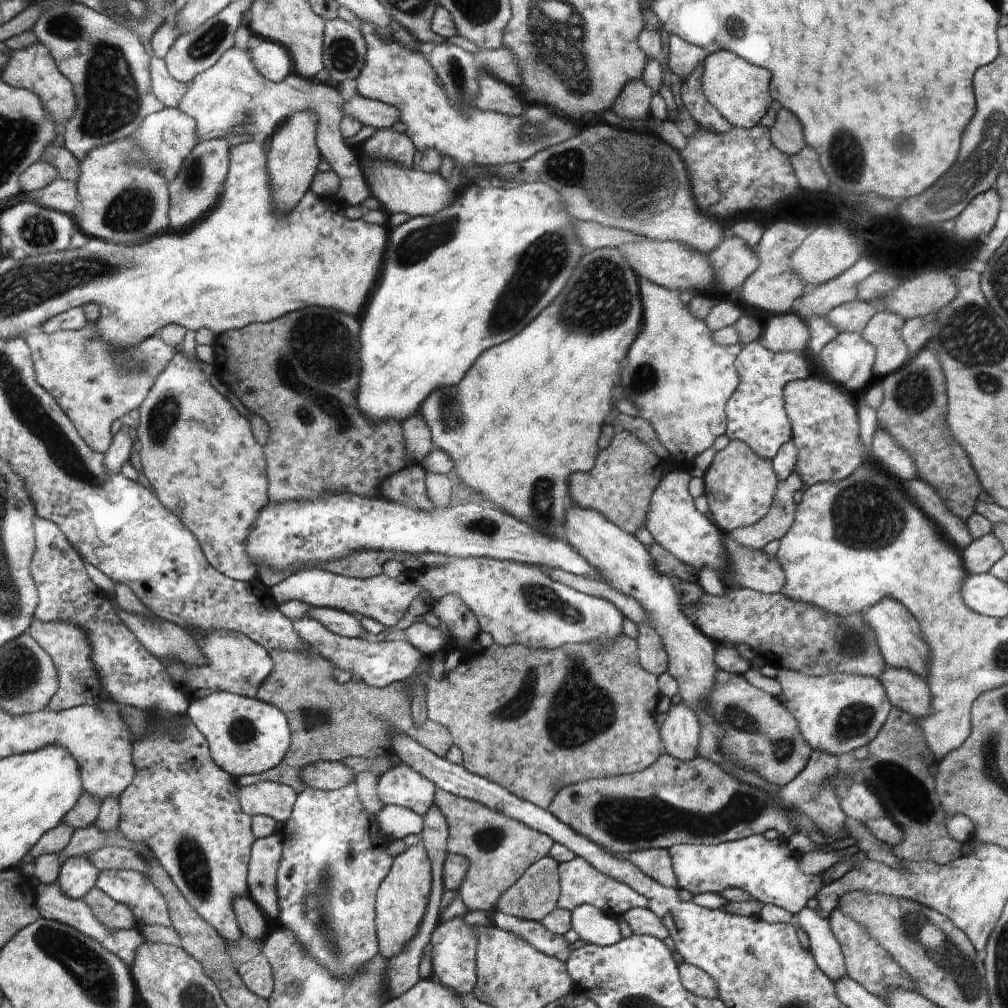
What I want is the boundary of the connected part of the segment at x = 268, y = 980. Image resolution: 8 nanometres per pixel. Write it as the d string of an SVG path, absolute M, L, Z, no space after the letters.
M263 952L238 968L238 975L244 985L255 996L266 1000L273 992L273 973Z

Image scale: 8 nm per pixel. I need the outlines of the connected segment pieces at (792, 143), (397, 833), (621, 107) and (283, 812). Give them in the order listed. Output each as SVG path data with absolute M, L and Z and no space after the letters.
M786 108L778 110L776 122L769 132L776 148L788 156L799 154L807 146L799 119Z
M386 805L376 816L390 840L416 836L424 831L424 818L404 806Z
M634 80L626 85L611 111L625 119L646 119L650 114L650 102L654 92L643 80Z
M260 782L240 788L240 804L249 816L265 815L276 823L285 823L291 816L297 794L287 785Z

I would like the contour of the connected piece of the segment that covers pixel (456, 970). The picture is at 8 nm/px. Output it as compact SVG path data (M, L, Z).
M465 916L457 917L448 923L438 924L430 940L433 949L431 955L433 977L448 989L452 989L457 995L472 994L477 983L478 938L476 929L463 922Z

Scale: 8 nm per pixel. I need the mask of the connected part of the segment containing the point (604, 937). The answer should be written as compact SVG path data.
M584 904L572 911L572 929L580 940L600 947L617 944L621 931L616 916Z

